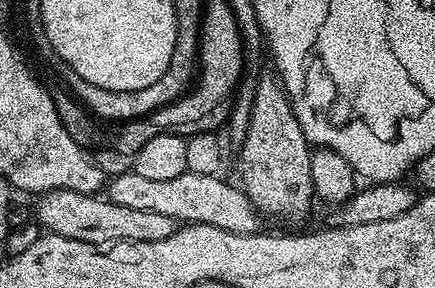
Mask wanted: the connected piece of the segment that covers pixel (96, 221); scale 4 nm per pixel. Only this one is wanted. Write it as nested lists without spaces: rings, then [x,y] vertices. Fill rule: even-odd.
[[[45,190],[38,195],[33,210],[36,223],[48,234],[65,236],[69,240],[91,242],[104,247],[113,242],[152,242],[173,236],[177,223],[169,216],[158,212],[145,212],[138,208],[124,208],[113,204],[106,197],[82,194],[72,190]]]

